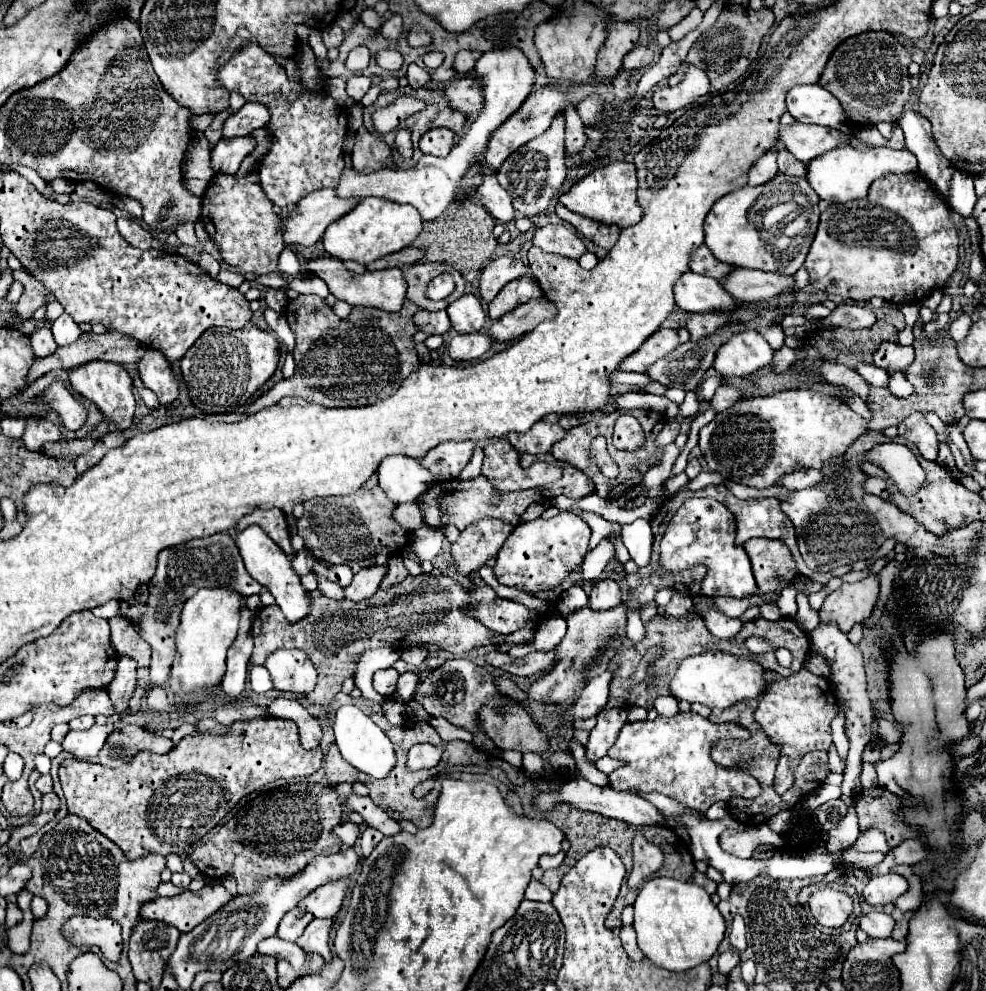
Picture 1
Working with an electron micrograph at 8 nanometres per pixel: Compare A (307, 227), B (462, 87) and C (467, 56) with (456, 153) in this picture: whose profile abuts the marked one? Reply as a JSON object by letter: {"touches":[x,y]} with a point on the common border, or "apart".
{"A":{"touches":[345,197]},"B":{"touches":[482,93]},"C":{"touches":[476,62]}}

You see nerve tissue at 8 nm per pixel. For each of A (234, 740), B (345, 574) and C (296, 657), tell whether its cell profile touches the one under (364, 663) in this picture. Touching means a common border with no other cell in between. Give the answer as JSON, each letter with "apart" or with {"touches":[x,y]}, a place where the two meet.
{"A":"apart","B":"apart","C":"apart"}

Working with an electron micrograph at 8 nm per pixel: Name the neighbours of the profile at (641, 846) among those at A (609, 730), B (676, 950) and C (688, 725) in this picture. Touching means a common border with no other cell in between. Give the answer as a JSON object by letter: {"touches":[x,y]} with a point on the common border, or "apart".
{"A":"apart","B":{"touches":[649,877]},"C":"apart"}

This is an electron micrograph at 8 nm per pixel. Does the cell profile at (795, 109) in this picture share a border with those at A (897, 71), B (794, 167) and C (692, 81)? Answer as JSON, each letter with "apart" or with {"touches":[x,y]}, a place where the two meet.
{"A":{"touches":[839,102]},"B":"apart","C":"apart"}

